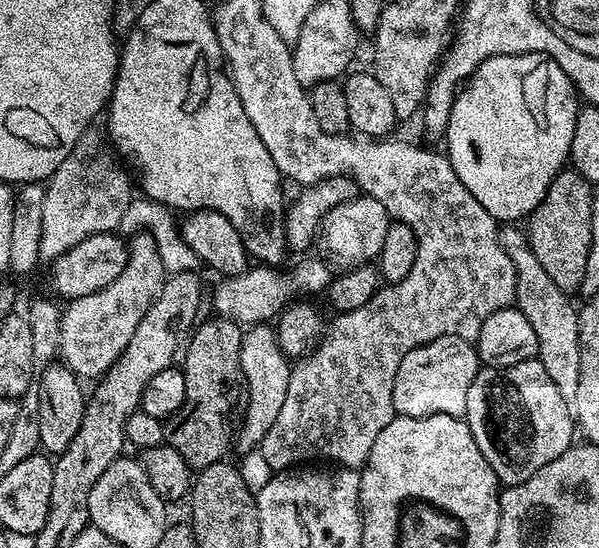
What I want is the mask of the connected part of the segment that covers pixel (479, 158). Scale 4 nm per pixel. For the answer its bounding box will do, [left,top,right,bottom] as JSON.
[444,54,580,224]

